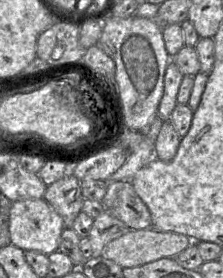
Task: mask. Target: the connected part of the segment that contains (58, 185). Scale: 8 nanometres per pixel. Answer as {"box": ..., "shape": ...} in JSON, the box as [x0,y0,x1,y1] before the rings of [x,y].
{"box":[43,169,84,228],"shape":[[[70,169],[64,177],[47,186],[43,198],[63,218],[65,228],[73,228],[76,217],[82,211],[84,197],[81,181]]]}

